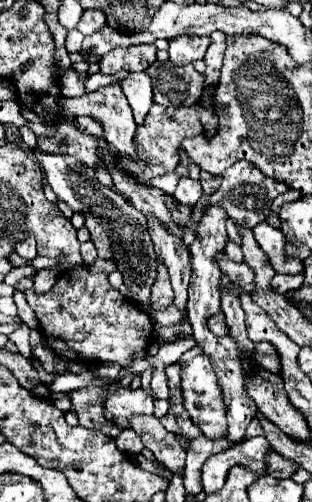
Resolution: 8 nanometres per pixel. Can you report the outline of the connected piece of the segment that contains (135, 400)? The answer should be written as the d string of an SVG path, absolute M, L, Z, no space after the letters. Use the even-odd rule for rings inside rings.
M118 388L104 398L104 410L116 418L130 418L134 414L152 416L152 402L152 396L144 388Z

